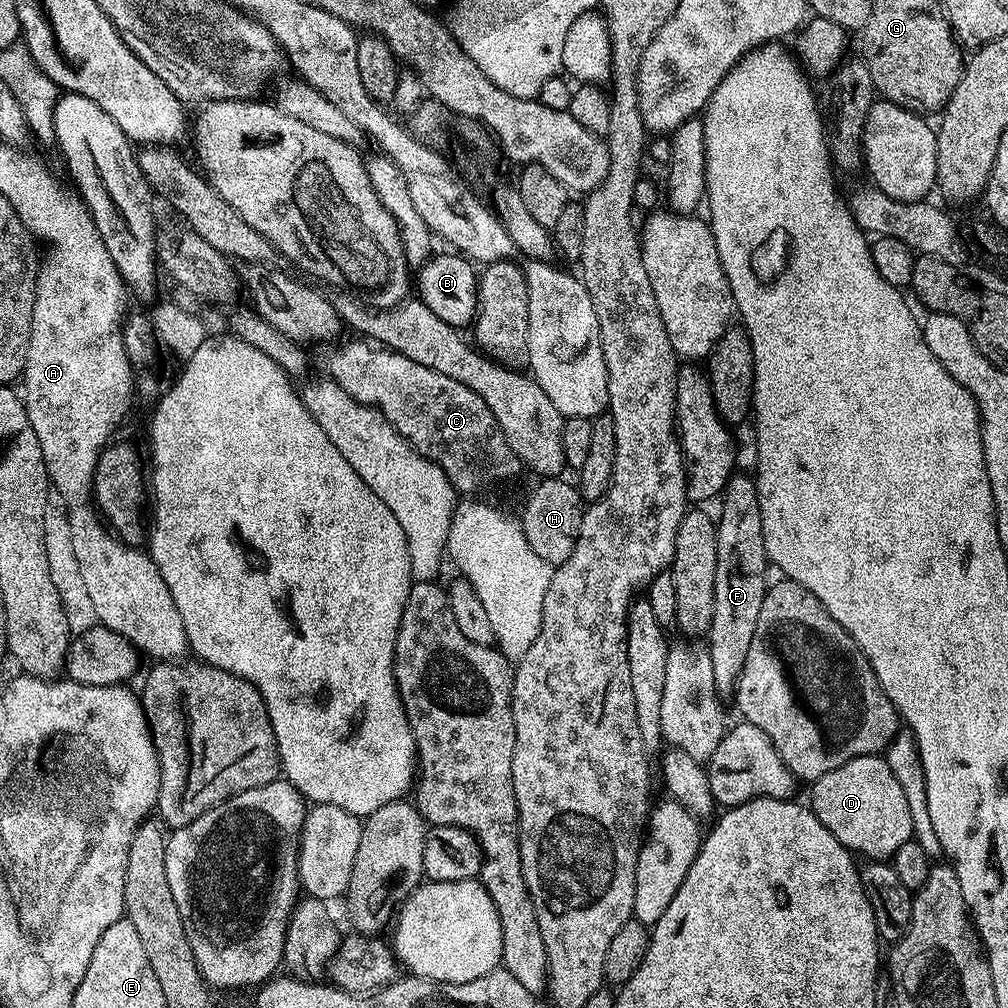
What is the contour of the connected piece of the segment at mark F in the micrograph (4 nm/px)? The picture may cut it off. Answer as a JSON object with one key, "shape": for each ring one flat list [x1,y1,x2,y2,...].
{"shape":[[751,475,728,477,722,493,720,516,716,525,716,545,718,546,718,566,714,574,714,614,708,624,706,647,710,661,714,666,714,680,720,694,731,693,740,677,742,666,746,662,746,653,750,651,750,642,754,642,754,630,758,626,758,614,762,611,762,598,768,593,769,581,764,581,764,571,770,568,768,551,764,545,762,530,762,514,758,506,758,490,756,481]]}

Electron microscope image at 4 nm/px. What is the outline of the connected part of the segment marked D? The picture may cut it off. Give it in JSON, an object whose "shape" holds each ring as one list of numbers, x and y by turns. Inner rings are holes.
{"shape":[[883,755,854,758,838,770,822,774,811,788,813,814,849,852,861,852,869,861,887,861,902,842,913,839,906,794,902,794,902,786,898,786,898,778,894,778,894,770]]}

